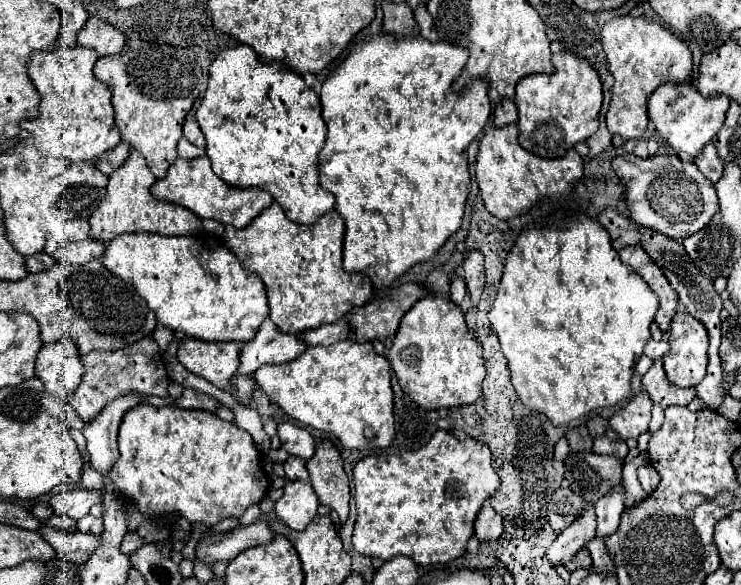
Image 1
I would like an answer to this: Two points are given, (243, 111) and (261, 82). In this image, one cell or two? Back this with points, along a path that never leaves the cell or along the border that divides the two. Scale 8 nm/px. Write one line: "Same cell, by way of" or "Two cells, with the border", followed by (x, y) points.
Same cell, by way of (250, 97)

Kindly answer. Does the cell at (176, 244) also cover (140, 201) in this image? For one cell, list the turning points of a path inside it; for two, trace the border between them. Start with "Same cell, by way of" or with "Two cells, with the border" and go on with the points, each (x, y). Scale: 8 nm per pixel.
Two cells, with the border (106, 244), (115, 239), (117, 235), (137, 231), (159, 233), (159, 235), (168, 236), (188, 235), (188, 237), (200, 237), (205, 234)

